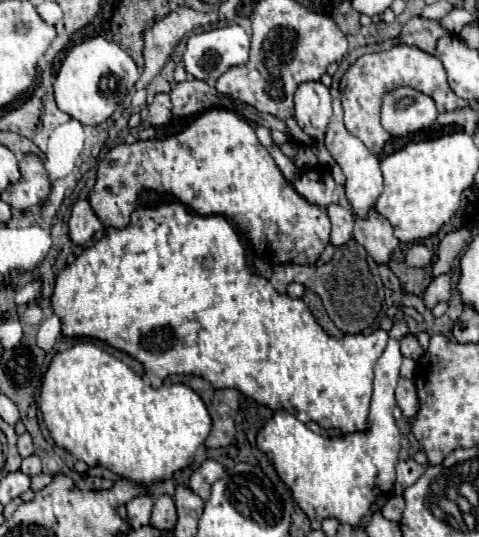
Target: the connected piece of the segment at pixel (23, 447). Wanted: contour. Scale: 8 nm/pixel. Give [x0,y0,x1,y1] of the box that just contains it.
[18,432,34,458]

